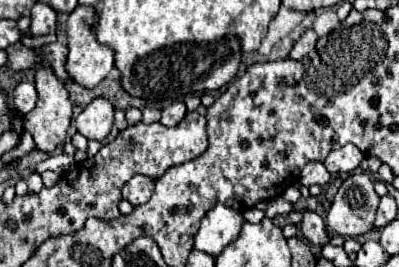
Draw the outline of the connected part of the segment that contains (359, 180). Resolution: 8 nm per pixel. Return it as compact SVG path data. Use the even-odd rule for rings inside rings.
M366 173L350 175L338 189L326 215L326 225L342 237L360 237L374 225L380 197Z

